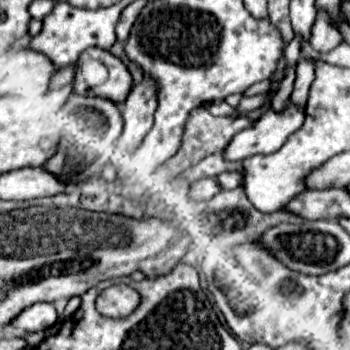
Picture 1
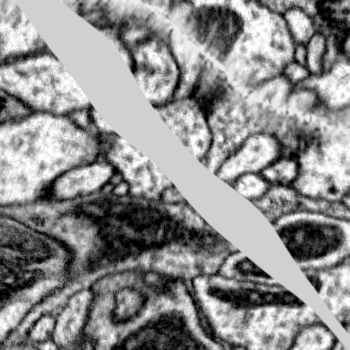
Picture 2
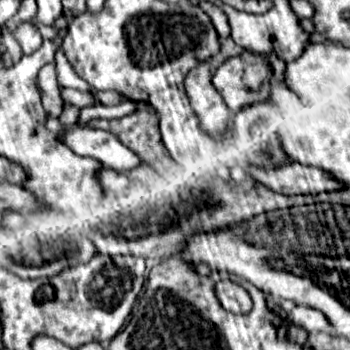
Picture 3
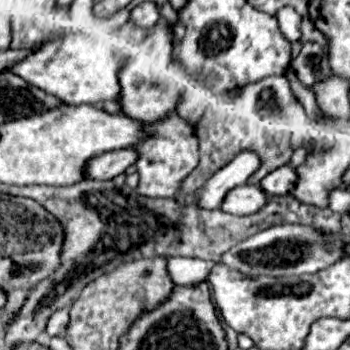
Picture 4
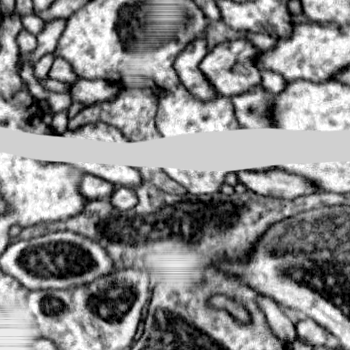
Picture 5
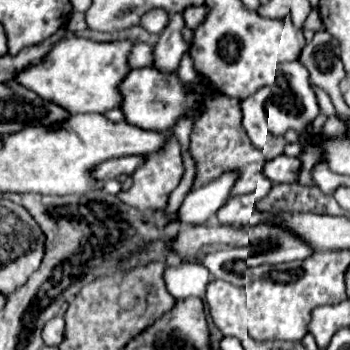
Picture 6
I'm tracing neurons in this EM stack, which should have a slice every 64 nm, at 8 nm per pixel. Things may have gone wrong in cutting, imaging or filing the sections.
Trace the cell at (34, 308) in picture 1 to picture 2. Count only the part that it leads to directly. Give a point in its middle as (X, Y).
(43, 330)

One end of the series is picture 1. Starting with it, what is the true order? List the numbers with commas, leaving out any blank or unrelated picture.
1, 3, 5, 2, 4, 6

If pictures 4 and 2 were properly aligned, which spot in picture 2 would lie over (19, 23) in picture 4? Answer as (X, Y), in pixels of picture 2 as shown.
(5, 37)

